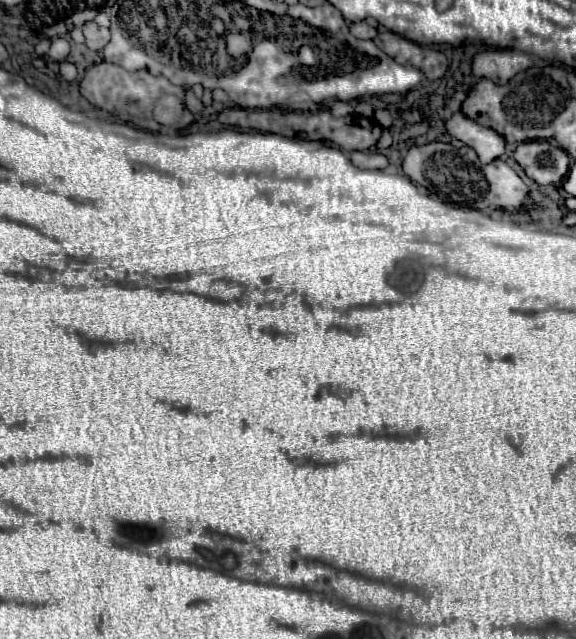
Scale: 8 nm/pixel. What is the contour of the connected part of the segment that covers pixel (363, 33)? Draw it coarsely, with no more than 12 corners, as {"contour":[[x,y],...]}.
{"contour":[[366,21],[352,23],[350,33],[358,39],[374,39],[378,31]]}

